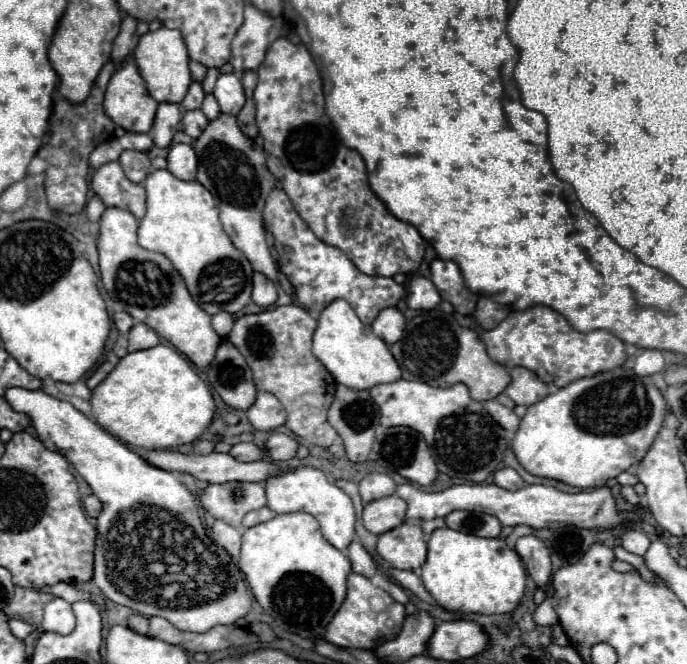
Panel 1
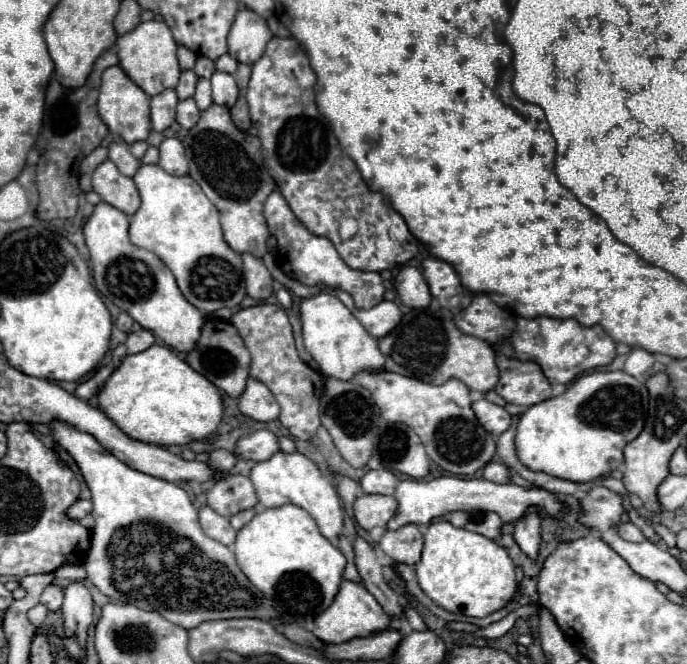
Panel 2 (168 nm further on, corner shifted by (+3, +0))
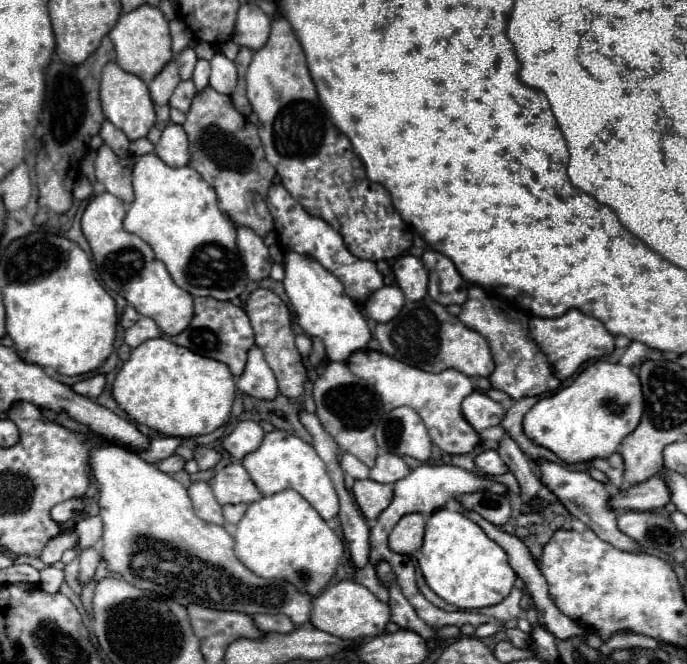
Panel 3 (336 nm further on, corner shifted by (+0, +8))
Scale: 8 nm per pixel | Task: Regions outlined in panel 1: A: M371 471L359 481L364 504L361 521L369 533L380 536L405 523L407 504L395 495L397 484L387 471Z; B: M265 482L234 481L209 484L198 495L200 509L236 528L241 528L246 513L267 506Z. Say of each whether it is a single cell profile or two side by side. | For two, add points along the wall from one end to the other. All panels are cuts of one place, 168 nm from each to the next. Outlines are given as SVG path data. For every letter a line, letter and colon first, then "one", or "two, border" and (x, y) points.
A: two, border (394, 495), (388, 494), (364, 504)
B: one

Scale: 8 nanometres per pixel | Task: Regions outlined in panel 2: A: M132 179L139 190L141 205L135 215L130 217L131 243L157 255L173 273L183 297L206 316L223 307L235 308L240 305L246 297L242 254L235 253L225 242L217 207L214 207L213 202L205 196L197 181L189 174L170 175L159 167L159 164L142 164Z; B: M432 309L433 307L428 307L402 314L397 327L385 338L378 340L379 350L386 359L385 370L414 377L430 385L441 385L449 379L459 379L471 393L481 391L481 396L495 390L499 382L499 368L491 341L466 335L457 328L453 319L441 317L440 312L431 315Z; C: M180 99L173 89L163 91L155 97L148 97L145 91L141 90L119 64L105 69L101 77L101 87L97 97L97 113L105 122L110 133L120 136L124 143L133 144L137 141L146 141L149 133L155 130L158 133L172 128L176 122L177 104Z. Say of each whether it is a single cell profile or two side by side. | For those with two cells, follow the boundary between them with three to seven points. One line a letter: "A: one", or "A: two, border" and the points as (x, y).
A: one
B: one
C: two, border (150, 97), (149, 116), (152, 129)

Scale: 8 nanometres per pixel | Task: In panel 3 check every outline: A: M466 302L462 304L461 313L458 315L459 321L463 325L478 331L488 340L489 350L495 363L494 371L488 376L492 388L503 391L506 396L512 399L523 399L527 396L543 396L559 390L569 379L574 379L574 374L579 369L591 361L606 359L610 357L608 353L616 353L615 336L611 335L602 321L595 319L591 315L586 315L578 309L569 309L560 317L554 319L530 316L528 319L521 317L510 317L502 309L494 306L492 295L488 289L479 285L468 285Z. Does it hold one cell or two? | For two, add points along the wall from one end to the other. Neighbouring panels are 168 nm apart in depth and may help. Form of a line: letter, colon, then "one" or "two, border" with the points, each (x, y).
A: two, border (528, 319), (529, 335), (547, 358), (554, 376), (562, 384)

